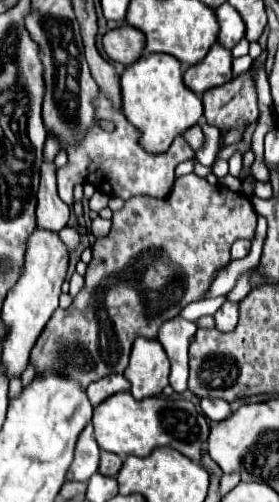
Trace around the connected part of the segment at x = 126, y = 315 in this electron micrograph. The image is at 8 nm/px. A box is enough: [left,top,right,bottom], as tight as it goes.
[31,173,257,387]

